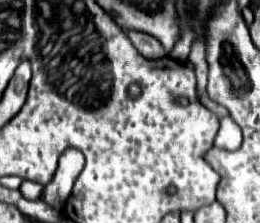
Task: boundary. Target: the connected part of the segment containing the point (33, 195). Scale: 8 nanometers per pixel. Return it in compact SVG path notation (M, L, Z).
M24 180L20 186L20 192L22 192L22 196L26 196L26 200L38 200L44 192L44 186L38 182L32 182L32 180Z

